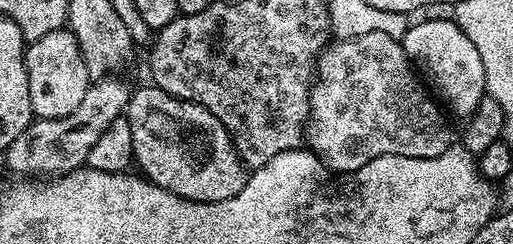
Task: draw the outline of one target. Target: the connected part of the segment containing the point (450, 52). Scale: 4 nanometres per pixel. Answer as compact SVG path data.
M451 17L428 18L425 22L413 21L405 32L402 43L406 54L416 58L435 97L448 110L452 109L460 120L467 120L478 108L488 89L482 56L478 56L478 48L474 48L470 36L466 36L466 32L462 32L462 28Z

